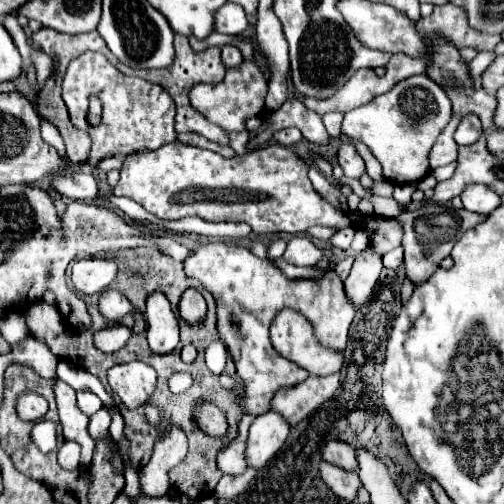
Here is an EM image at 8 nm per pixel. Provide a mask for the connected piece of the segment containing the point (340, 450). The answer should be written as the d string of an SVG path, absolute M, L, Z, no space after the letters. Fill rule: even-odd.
M332 438L326 442L324 450L322 450L322 458L334 466L346 468L346 470L354 470L356 468L356 452L354 446L348 442L342 442L338 438Z

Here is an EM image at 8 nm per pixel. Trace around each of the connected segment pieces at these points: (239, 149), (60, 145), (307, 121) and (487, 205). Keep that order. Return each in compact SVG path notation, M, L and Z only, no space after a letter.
M248 130L240 132L240 134L230 134L230 146L234 148L234 151L236 152L237 155L242 156L247 153L245 150L247 140L249 140Z
M47 120L41 121L41 135L43 140L54 147L62 157L66 157L66 148L58 129Z
M298 98L286 100L278 110L274 110L270 114L266 124L268 126L256 138L252 138L252 142L246 146L248 152L256 150L262 142L270 140L274 136L274 132L288 128L288 126L296 126L308 142L314 142L320 146L326 146L330 142L330 136L322 124L322 118L316 112L308 110Z
M468 186L468 190L464 190L464 194L460 198L462 198L462 204L466 210L484 214L484 216L488 216L490 212L494 212L500 206L500 196L492 190L488 190L486 186Z

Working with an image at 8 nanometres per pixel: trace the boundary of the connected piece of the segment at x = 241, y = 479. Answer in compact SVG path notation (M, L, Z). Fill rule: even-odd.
M246 470L240 476L222 476L216 486L216 496L218 498L234 498L236 494L246 490L252 476L254 476L254 470Z

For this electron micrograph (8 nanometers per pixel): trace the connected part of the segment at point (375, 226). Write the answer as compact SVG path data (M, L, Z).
M372 216L366 222L366 230L370 234L370 246L376 248L376 252L386 254L388 250L400 246L400 226L392 222L392 218L380 218Z

